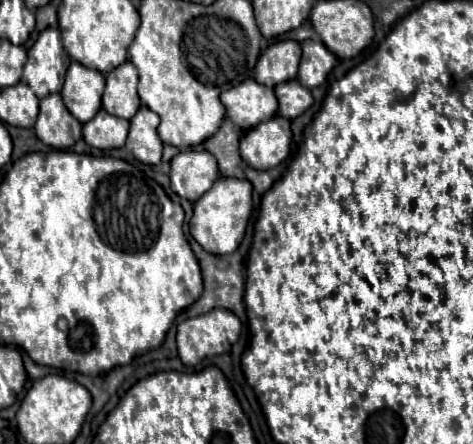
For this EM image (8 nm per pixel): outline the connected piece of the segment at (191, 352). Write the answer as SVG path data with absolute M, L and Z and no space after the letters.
M229 309L185 319L177 325L177 349L185 365L197 365L205 357L221 355L231 349L241 333L239 317Z

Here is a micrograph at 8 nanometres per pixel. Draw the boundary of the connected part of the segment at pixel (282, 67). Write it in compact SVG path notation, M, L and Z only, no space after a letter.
M285 39L269 45L257 59L255 79L261 85L275 87L277 83L297 77L297 65L301 61L301 45Z

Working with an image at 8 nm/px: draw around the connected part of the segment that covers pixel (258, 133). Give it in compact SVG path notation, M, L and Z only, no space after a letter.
M275 115L241 137L241 157L253 169L271 169L289 157L291 123Z

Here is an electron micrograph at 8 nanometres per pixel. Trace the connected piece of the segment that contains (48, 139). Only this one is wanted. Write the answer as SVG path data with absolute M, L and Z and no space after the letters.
M53 93L39 103L35 133L53 149L69 149L81 139L81 123L67 111L61 95Z

